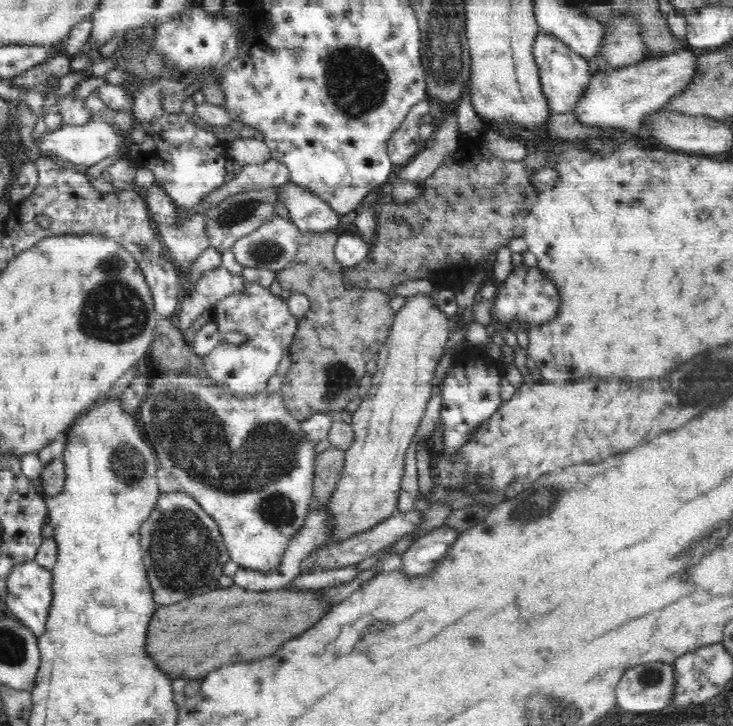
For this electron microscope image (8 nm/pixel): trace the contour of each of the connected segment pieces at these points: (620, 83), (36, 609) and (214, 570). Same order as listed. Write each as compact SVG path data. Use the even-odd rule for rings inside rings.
M689 47L674 55L647 57L625 68L594 73L573 110L583 127L624 128L632 134L642 129L642 120L659 110L694 78L698 52Z
M30 560L24 564L18 564L6 576L6 598L4 600L5 607L8 612L18 618L19 622L29 628L34 635L40 637L46 630L47 618L49 615L51 598L51 584L53 583L52 571L42 568L35 560Z
M184 491L160 493L156 507L148 520L140 528L141 552L147 577L157 606L166 607L181 600L189 599L218 588L218 580L222 578L222 568L230 560L223 538L214 517L210 516L198 504L190 493Z

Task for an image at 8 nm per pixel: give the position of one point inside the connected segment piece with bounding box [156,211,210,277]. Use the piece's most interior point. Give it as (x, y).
(186, 242)

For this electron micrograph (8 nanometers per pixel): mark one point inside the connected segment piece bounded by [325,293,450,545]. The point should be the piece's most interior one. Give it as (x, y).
(385, 424)

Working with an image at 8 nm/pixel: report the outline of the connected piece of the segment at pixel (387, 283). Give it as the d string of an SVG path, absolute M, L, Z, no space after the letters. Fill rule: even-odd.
M462 134L462 140L458 142L458 150L445 156L439 167L424 182L422 198L402 206L396 202L386 203L380 208L380 214L376 214L376 230L374 245L369 256L356 266L344 268L342 278L347 278L359 288L374 289L390 294L392 286L398 286L406 280L416 278L428 278L438 280L440 288L460 288L468 284L478 272L486 272L492 262L490 254L494 254L502 244L506 246L512 236L525 236L525 220L538 201L539 192L533 186L533 173L540 168L548 168L550 151L548 147L540 146L534 153L527 154L524 160L509 161L494 154L488 154L489 148L484 148L482 142L474 142L472 137ZM394 222L406 224L408 228L394 226Z

